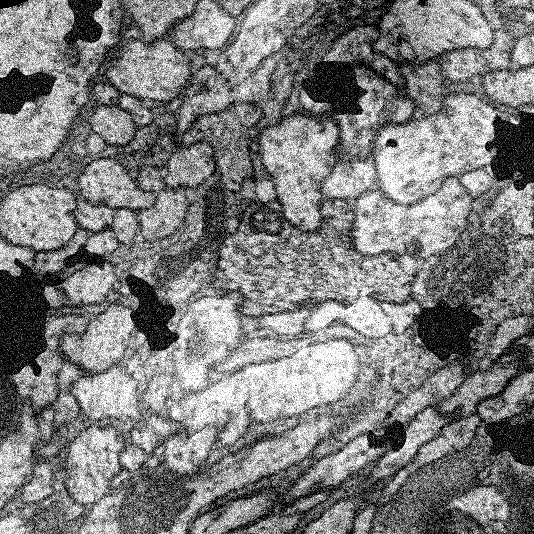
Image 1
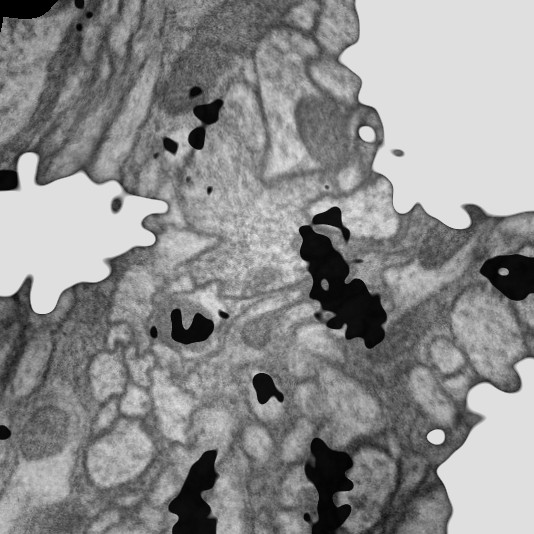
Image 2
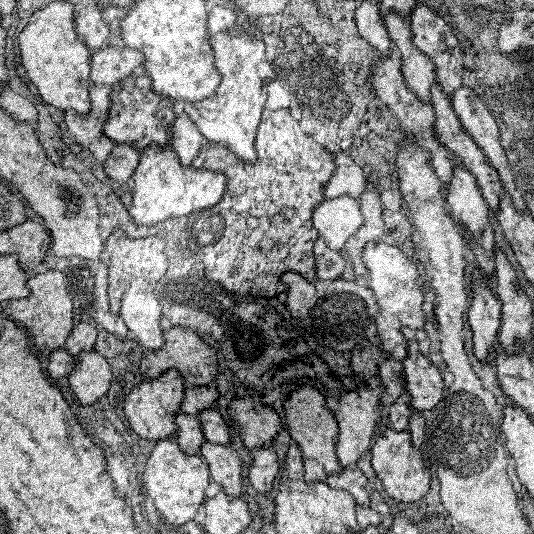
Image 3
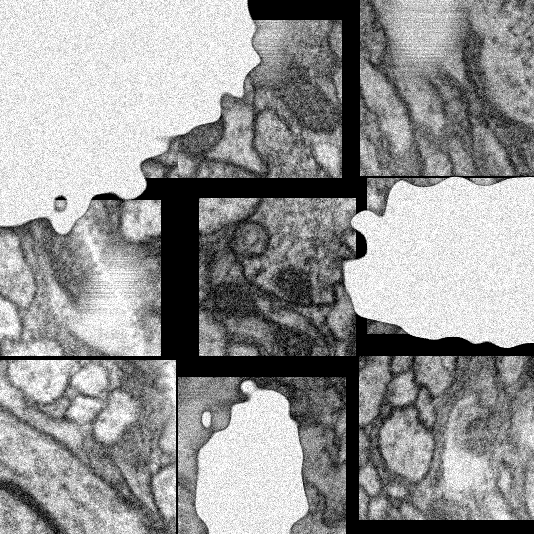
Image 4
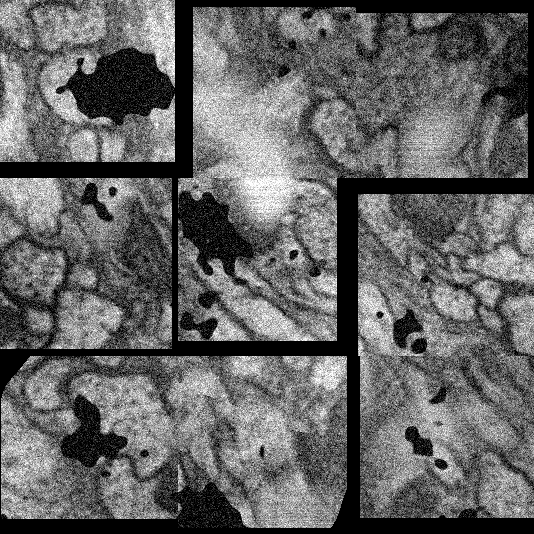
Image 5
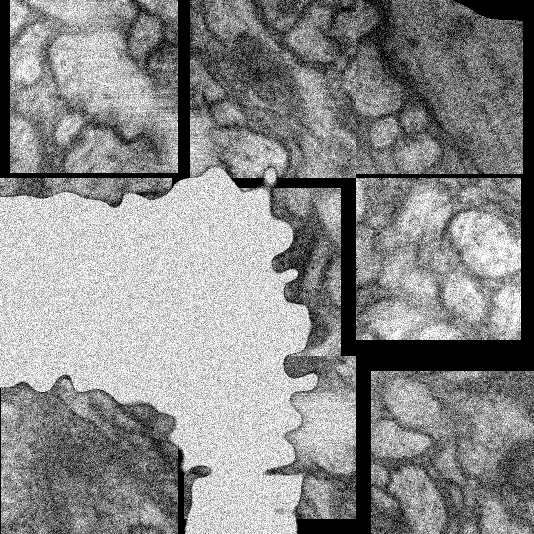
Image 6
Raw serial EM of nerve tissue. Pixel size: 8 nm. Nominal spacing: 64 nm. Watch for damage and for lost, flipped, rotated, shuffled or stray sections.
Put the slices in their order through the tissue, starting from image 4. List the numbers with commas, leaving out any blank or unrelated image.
4, 2, 5, 6, 3, 1

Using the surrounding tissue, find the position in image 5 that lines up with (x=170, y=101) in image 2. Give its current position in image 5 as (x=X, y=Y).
(x=259, y=249)

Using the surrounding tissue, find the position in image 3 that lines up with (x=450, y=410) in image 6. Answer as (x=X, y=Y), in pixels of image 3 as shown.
(x=309, y=469)

